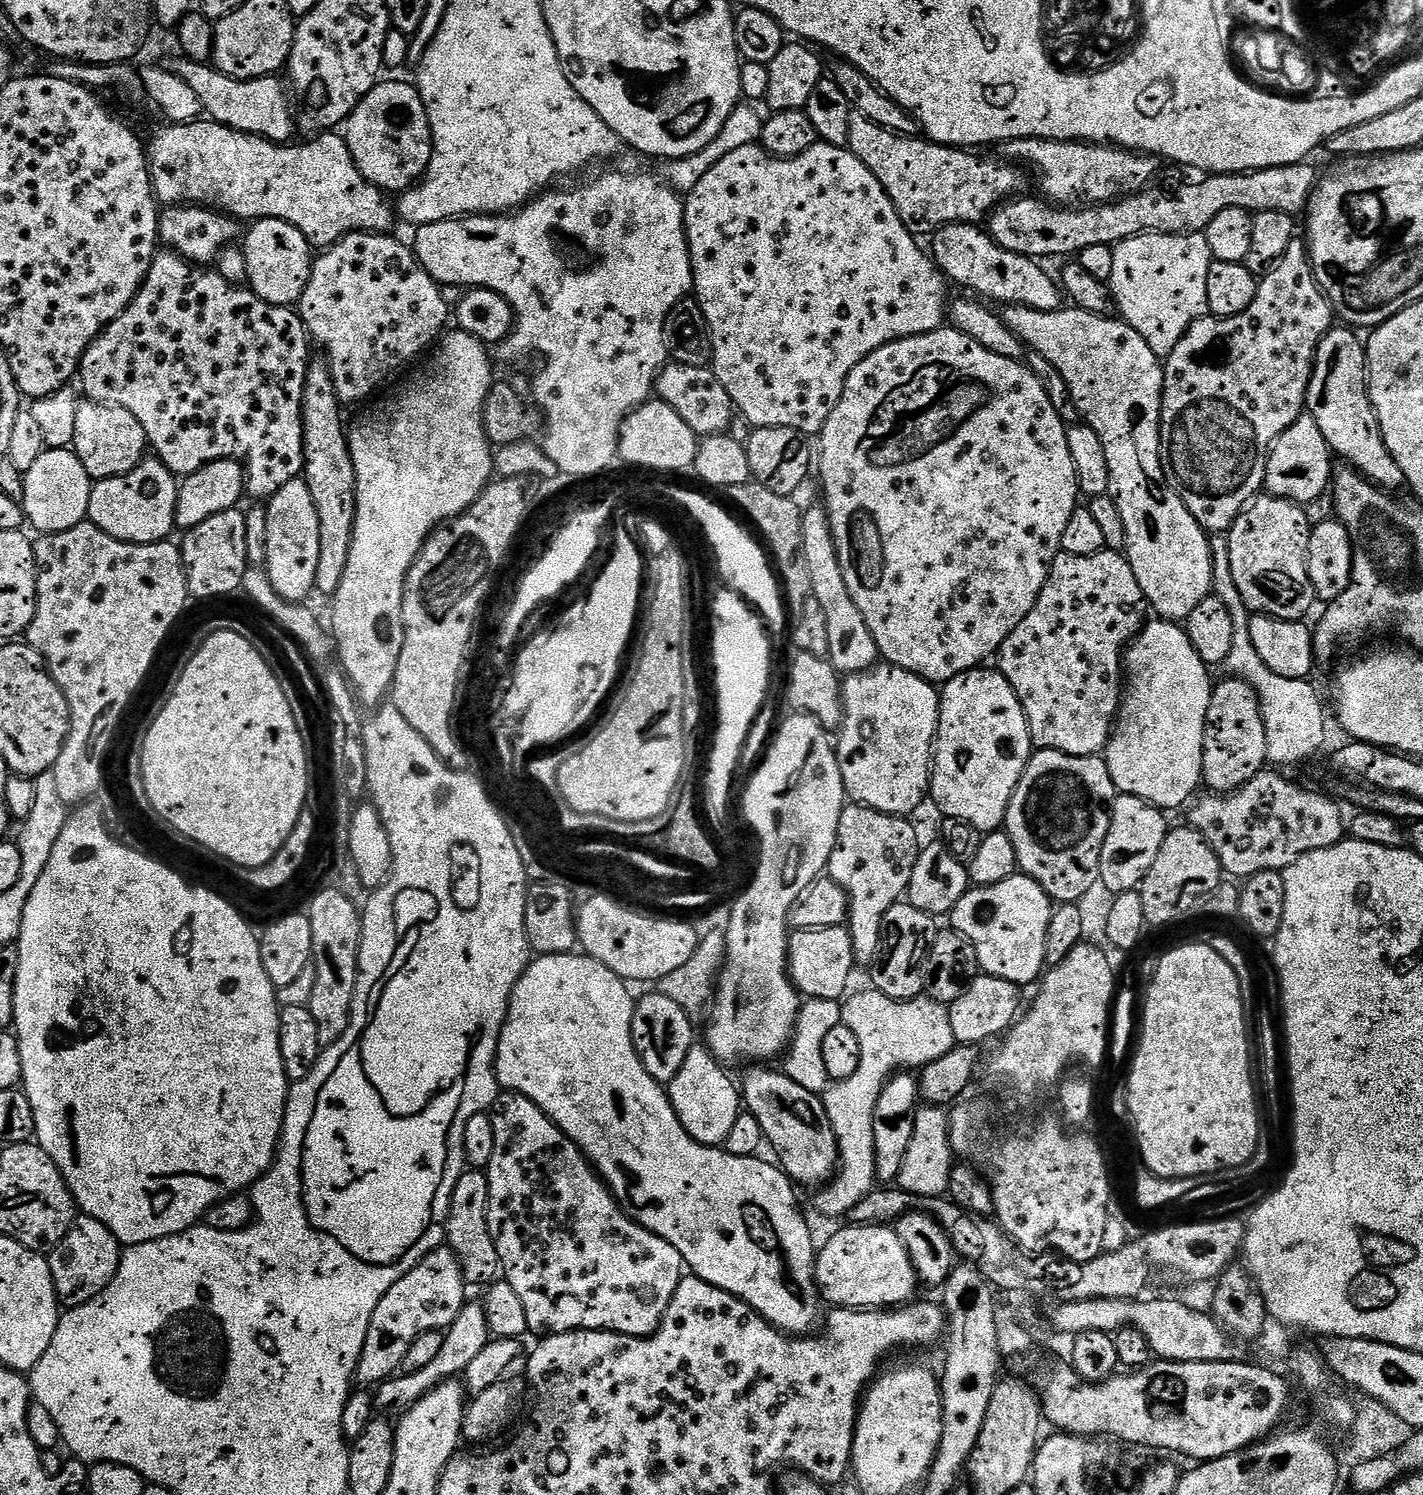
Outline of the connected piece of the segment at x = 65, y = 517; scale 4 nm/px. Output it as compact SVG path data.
M45 448L42 454L38 454L34 466L24 473L22 507L27 523L33 524L40 534L70 530L70 526L85 523L93 483L86 474L86 466L82 466L71 448Z

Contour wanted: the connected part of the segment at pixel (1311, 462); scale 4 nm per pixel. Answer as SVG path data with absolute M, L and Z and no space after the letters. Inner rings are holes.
M1310 415L1299 416L1272 444L1268 450L1268 461L1264 471L1263 491L1279 500L1290 500L1293 504L1309 506L1320 495L1329 491L1334 471L1333 453L1326 438L1322 438L1322 430L1318 430L1318 422Z

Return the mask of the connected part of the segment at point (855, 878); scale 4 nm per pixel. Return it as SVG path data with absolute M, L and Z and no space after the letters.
M853 803L845 806L842 818L838 818L838 834L826 872L848 895L847 930L852 935L857 965L876 963L880 957L882 918L886 918L890 906L901 903L908 891L910 874L914 874L914 862L918 862L922 847L910 821Z

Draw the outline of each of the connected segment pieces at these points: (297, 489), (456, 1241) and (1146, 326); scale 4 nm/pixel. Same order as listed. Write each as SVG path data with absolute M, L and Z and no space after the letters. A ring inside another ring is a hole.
M297 478L286 482L286 486L282 486L282 490L278 490L267 501L266 504L268 510L268 521L266 522L266 562L264 568L268 574L268 581L274 586L274 590L284 600L289 602L304 602L309 598L308 595L313 595L316 586L316 571L318 570L318 538L320 537L320 531L318 530L318 510L314 510L314 498L310 498L310 490L304 485L303 479Z
M465 1170L458 1178L458 1182L454 1186L454 1194L450 1198L446 1244L458 1258L460 1269L463 1270L465 1281L469 1285L484 1284L483 1286L488 1286L501 1275L498 1250L496 1243L492 1241L488 1225L489 1198L488 1178L480 1170Z
M1144 232L1140 236L1135 236L1129 240L1124 240L1121 244L1113 247L1114 254L1114 274L1110 281L1112 289L1112 299L1114 301L1115 311L1118 313L1119 319L1129 324L1134 330L1138 330L1138 334L1142 334L1142 338L1146 340L1146 346L1150 346L1150 350L1154 350L1154 354L1161 358L1167 358L1174 346L1178 346L1178 342L1186 334L1186 330L1195 320L1202 320L1209 315L1208 303L1206 302L1206 274L1210 274L1210 266L1212 265L1212 251L1206 242L1203 232L1195 232L1194 234L1158 234L1157 232Z

